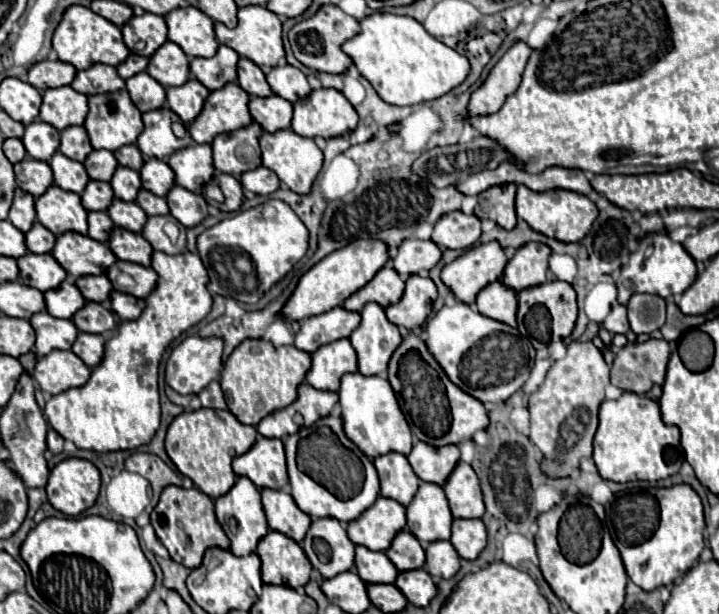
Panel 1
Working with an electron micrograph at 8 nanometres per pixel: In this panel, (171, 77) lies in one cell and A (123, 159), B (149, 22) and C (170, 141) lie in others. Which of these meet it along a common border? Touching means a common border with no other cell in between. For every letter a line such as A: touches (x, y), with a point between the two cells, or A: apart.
A: apart
B: touches (157, 48)
C: apart

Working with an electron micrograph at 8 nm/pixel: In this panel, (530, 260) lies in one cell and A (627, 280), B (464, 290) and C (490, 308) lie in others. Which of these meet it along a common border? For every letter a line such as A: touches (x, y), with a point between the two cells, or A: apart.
A: apart
B: touches (504, 269)
C: touches (507, 286)

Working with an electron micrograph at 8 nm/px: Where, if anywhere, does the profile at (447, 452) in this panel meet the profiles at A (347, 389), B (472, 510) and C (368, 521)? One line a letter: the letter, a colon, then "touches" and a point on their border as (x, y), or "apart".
A: touches (411, 448)
B: touches (450, 473)
C: apart

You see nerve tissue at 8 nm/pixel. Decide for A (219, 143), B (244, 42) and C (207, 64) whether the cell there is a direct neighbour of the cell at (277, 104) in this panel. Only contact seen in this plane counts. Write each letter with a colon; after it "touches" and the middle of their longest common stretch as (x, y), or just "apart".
A: touches (259, 124)
B: apart
C: apart

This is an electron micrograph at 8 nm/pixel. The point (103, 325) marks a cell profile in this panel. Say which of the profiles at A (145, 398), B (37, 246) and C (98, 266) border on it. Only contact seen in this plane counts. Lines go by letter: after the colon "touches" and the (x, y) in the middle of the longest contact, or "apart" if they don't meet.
A: touches (115, 328)
B: apart
C: apart

